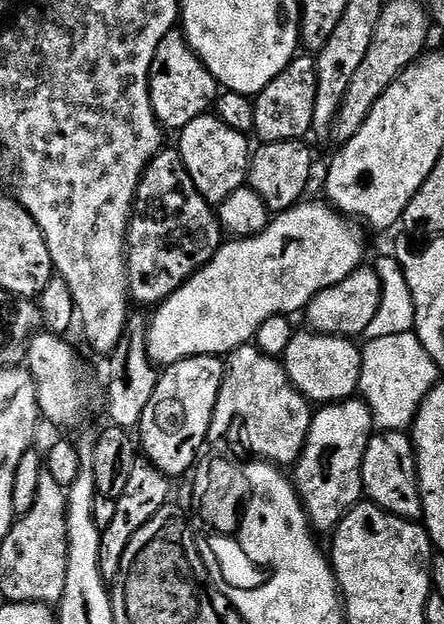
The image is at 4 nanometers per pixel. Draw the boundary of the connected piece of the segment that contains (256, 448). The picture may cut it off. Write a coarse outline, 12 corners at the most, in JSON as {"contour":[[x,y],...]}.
{"contour":[[229,352],[210,432],[274,465],[312,420],[274,356]]}

